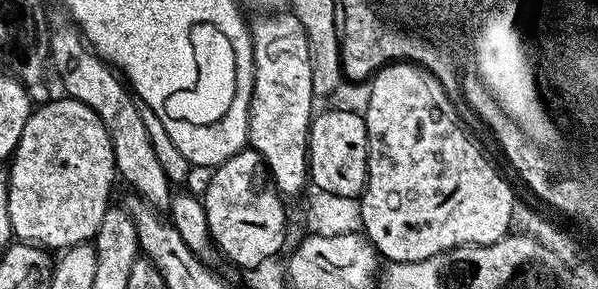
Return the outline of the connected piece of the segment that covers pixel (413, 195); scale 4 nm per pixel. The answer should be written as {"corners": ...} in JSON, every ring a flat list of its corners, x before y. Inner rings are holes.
{"corners":[[390,62,368,85,370,102,363,117,369,141,369,175,359,203,361,230,378,255,386,263,418,262,448,255,461,246,490,246,510,233,515,222,515,190,513,194,504,176,473,143,453,107,454,99,447,96,435,75,411,62]]}

